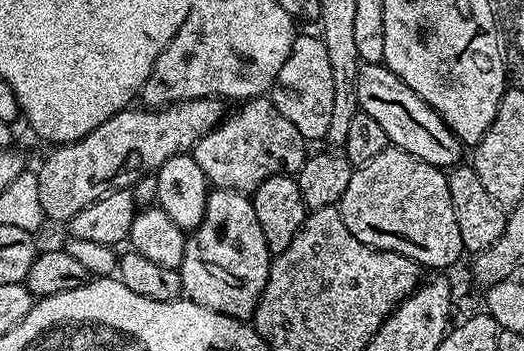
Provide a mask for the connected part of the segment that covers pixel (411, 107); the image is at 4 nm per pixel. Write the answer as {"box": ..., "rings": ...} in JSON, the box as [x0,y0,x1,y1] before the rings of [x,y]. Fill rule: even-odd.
{"box":[357,63,465,169],"rings":[[[363,63],[357,73],[357,101],[359,110],[369,113],[385,129],[388,144],[400,147],[413,157],[440,169],[450,169],[460,162],[465,151],[464,144],[445,125],[425,100],[417,97],[397,73],[393,73],[383,63]]]}

